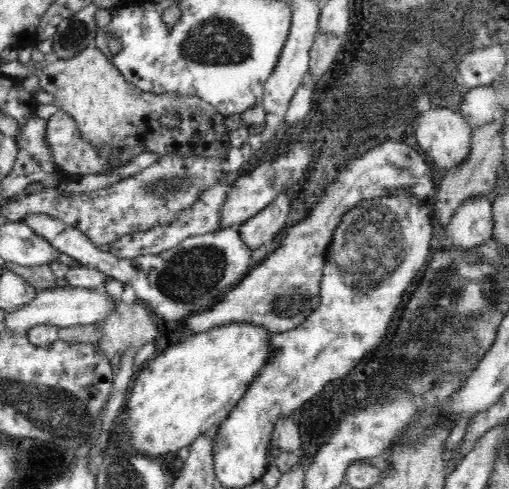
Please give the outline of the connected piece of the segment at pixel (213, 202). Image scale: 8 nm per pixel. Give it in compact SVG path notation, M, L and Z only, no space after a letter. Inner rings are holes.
M219 181L216 182L214 186L210 186L208 190L204 190L198 196L198 200L192 204L192 207L181 213L177 217L177 220L174 220L170 225L164 227L158 227L157 225L148 231L126 234L111 244L111 254L120 259L134 259L137 256L161 254L166 250L170 250L170 248L178 246L186 238L218 231L222 228L221 209L222 204L226 202L229 189L230 187L226 186L226 184Z

